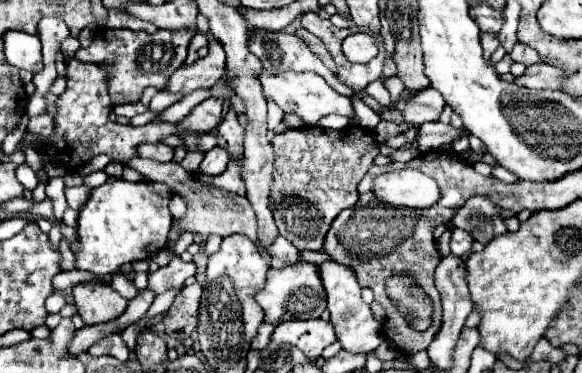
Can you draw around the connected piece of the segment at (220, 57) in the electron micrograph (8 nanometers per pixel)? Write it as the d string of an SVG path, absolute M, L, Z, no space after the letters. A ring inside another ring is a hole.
M214 39L214 45L208 45L208 47L210 47L210 53L204 59L198 59L194 65L186 69L178 69L174 73L164 91L188 95L196 89L210 89L222 77L218 69L226 65L226 55L222 45L216 39Z

